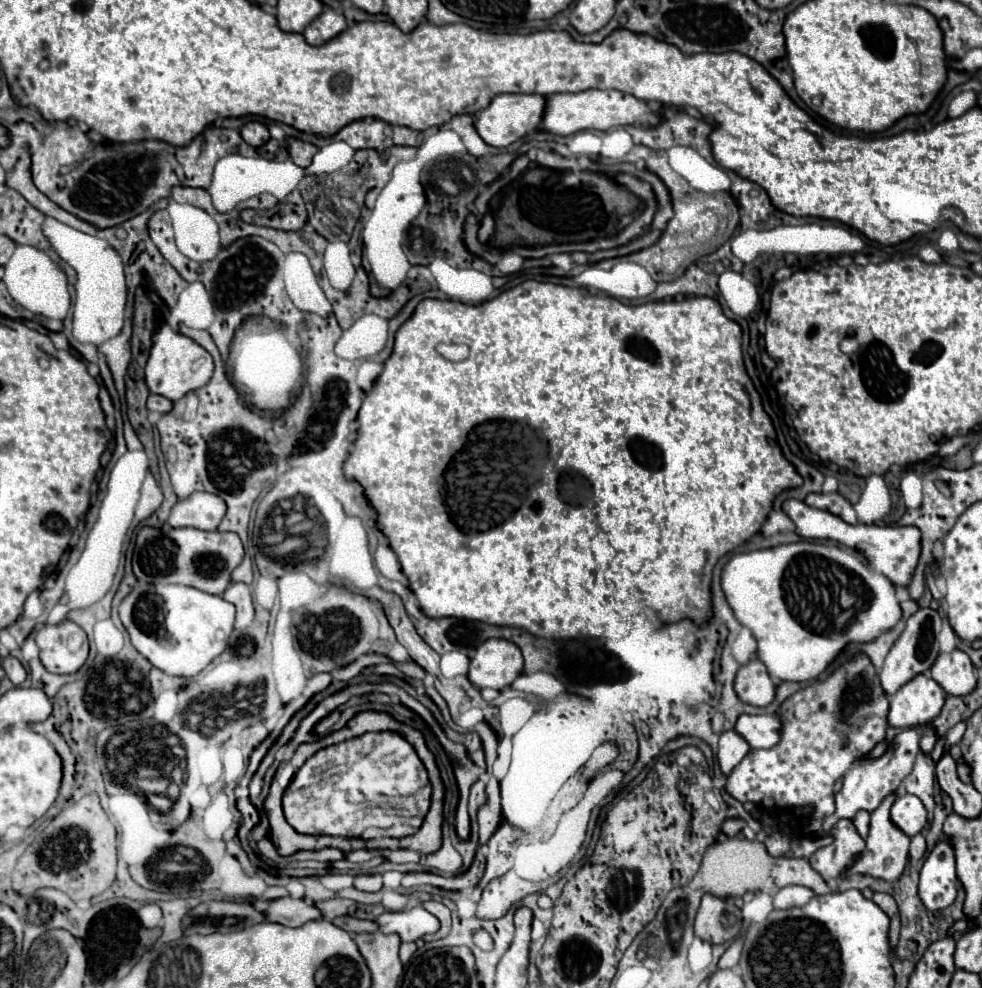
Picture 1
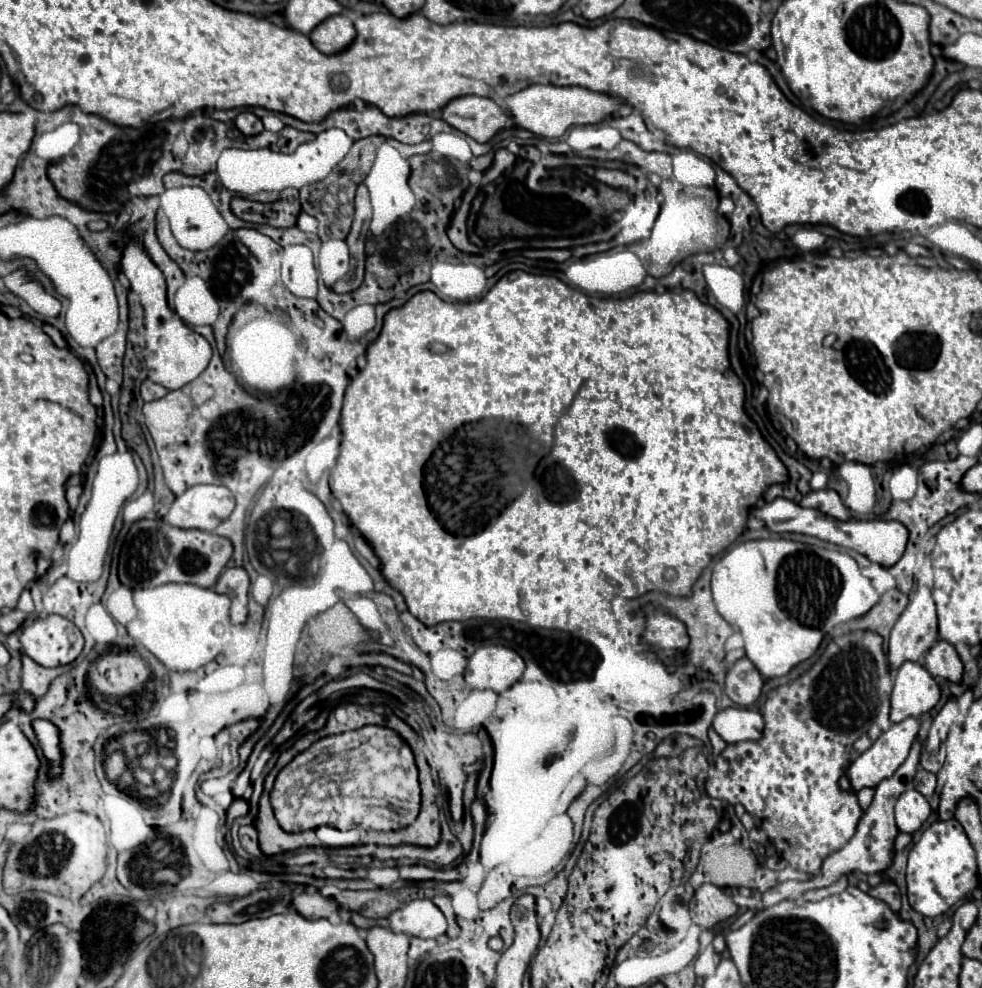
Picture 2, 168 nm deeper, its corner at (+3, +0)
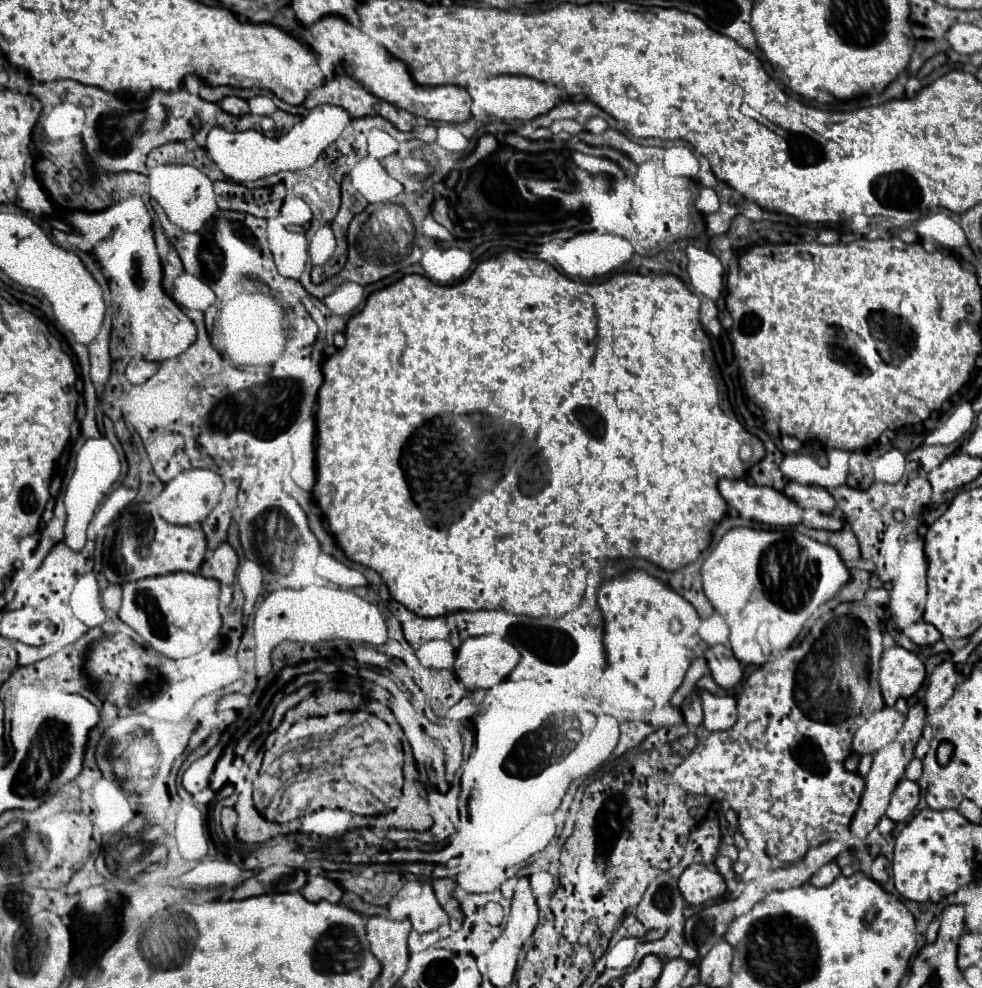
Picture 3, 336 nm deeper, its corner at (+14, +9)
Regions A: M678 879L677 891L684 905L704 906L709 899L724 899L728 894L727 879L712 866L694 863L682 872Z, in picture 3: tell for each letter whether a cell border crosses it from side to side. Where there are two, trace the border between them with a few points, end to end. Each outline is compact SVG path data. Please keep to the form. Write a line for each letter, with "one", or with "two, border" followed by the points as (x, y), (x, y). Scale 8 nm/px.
A: one

